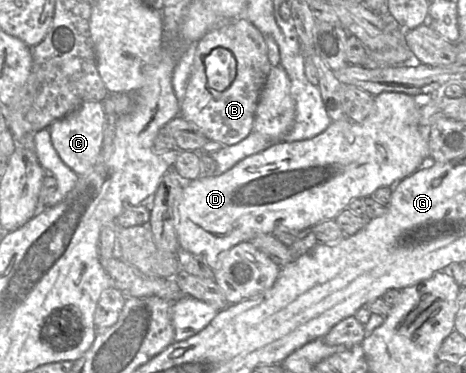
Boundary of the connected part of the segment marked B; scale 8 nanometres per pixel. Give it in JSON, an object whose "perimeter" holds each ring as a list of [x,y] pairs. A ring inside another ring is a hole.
{"perimeter":[[[238,17],[229,24],[209,30],[194,44],[194,57],[187,81],[185,96],[180,106],[179,115],[185,120],[194,123],[202,133],[211,141],[220,142],[224,145],[235,145],[253,132],[256,109],[261,92],[271,71],[268,58],[268,48],[265,36],[245,17]],[[215,48],[228,49],[236,59],[237,73],[232,84],[224,91],[217,91],[209,87],[205,72],[204,59]]]}

